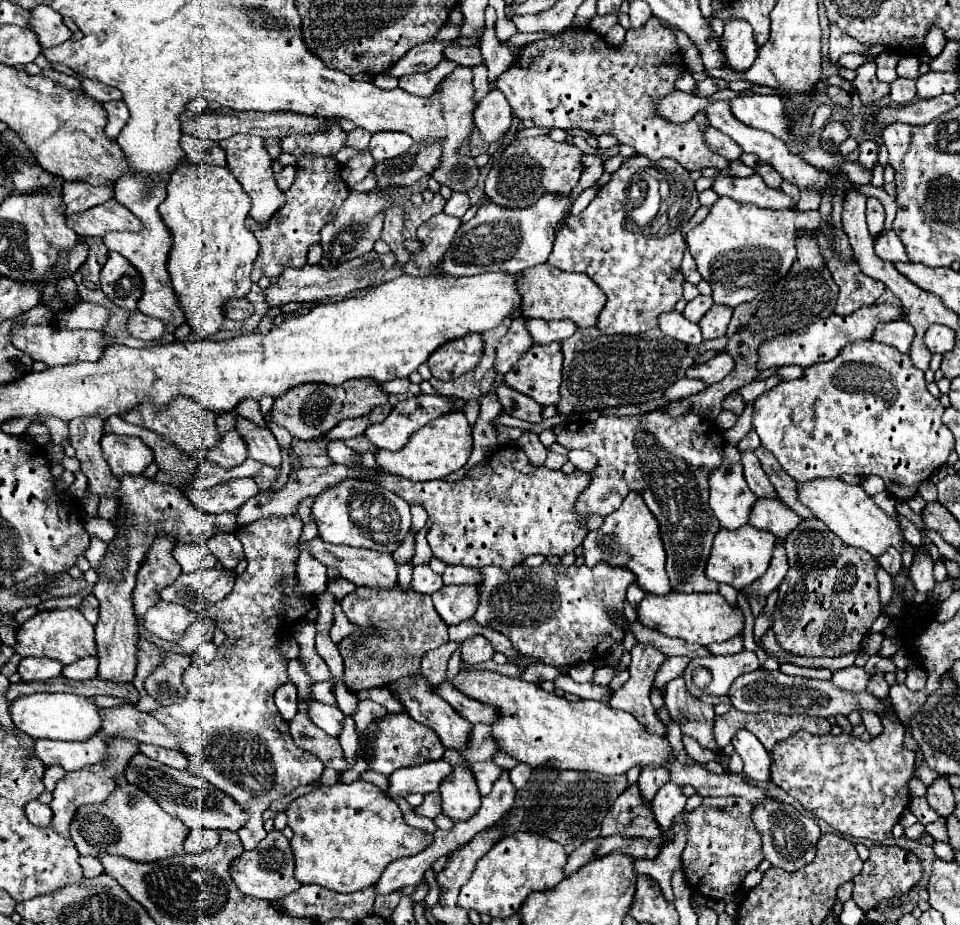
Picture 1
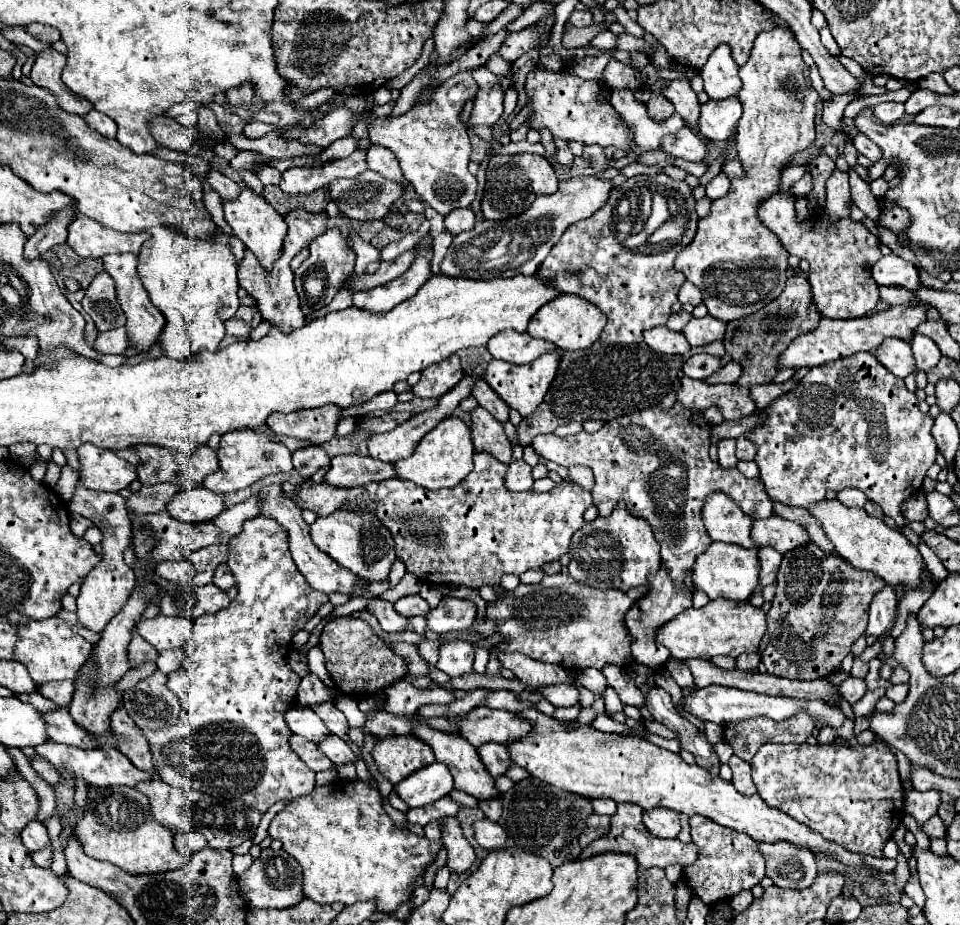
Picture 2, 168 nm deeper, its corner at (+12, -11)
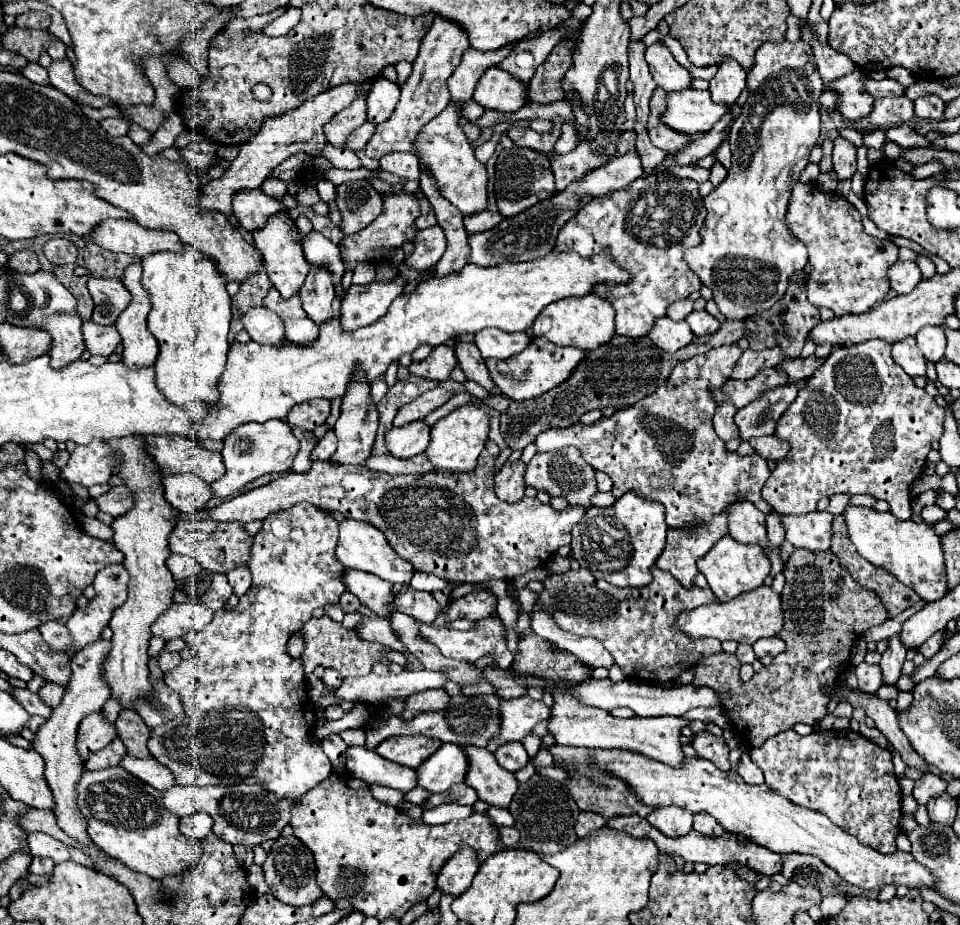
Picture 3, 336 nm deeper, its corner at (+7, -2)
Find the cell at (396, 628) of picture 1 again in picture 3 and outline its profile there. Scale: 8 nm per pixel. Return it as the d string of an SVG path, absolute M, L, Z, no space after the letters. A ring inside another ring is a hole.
M329 616L323 618L309 618L301 628L299 634L305 640L305 650L303 650L303 666L305 666L305 674L313 674L313 670L317 666L321 668L335 668L341 672L343 678L347 676L365 676L371 672L373 662L377 660L385 660L385 646L375 644L375 642L363 642L359 640L355 630L347 630L341 624L333 622Z

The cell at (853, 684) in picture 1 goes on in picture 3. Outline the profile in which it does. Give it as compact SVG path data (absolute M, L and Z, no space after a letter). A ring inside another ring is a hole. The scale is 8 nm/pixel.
M861 662L861 664L855 668L855 674L857 674L857 680L859 680L859 690L861 690L861 692L875 694L875 692L881 688L881 684L883 684L879 664Z

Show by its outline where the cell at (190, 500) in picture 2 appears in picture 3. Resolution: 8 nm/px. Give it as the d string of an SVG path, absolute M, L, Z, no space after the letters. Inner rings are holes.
M165 476L163 488L165 488L165 500L177 512L185 514L205 508L207 500L213 496L209 484L199 480L197 476Z

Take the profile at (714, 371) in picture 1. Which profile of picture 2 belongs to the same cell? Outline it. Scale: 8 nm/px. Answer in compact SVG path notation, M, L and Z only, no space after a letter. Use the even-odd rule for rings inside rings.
M726 363L718 373L710 375L706 379L706 383L710 383L710 385L716 385L716 383L734 383L734 381L738 381L740 373L742 373L742 369L740 369L738 363Z

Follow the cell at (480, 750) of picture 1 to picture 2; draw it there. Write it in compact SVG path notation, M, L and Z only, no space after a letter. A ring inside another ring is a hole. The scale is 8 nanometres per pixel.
M484 743L478 747L478 755L480 755L486 771L494 777L504 775L504 771L512 765L508 751L502 743Z

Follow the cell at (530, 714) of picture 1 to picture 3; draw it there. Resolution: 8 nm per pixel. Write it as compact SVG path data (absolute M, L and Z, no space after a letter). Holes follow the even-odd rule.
M551 746L549 752L555 756L555 760L559 760L559 764L593 764L605 772L615 774L617 778L625 780L627 784L631 784L631 790L649 806L679 806L691 814L699 814L699 812L707 812L711 814L727 832L733 834L741 834L745 838L749 838L755 844L763 844L763 848L777 852L777 854L813 854L817 856L821 862L825 862L827 866L831 866L843 880L847 880L853 886L865 888L865 890L879 890L887 884L893 886L907 886L907 888L931 888L935 890L935 876L931 876L931 872L927 872L927 868L923 868L921 864L917 864L913 860L911 854L907 852L893 852L893 854L881 854L869 846L863 846L855 836L851 836L849 832L845 832L843 828L839 828L837 824L833 824L825 814L819 814L815 810L797 806L793 802L789 802L787 798L779 796L773 788L769 788L767 784L761 786L749 786L741 780L739 774L735 772L723 772L719 768L715 768L709 760L705 758L687 758L683 768L669 768L661 762L655 762L643 754L631 752L631 750L589 750L589 748L573 748L573 746Z

